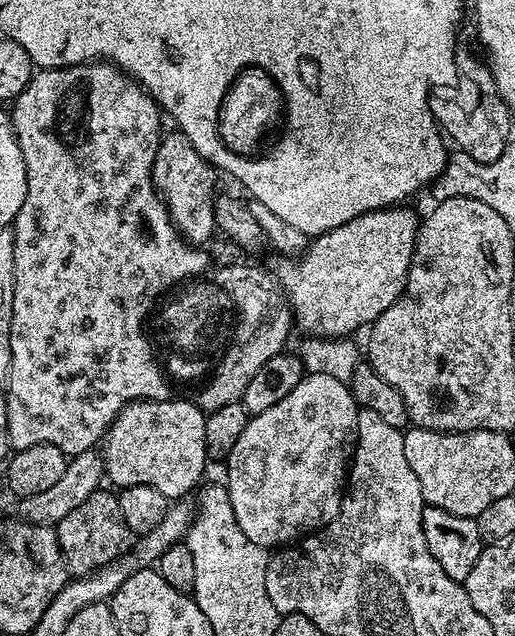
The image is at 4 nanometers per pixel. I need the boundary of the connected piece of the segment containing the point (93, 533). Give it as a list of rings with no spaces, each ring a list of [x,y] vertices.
[[[97,491],[90,495],[86,503],[74,507],[74,511],[66,515],[66,519],[56,522],[54,526],[60,550],[64,552],[64,562],[73,574],[94,573],[118,560],[134,544],[134,534],[126,525],[126,519],[122,517],[122,511],[118,507],[117,494],[104,492]]]

